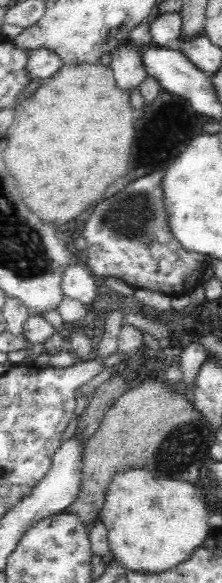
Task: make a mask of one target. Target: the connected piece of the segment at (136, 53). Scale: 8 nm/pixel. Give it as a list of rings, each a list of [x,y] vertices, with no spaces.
[[[129,41],[113,49],[110,53],[112,58],[110,67],[113,70],[117,87],[128,91],[139,88],[148,76],[141,61],[140,48]]]

